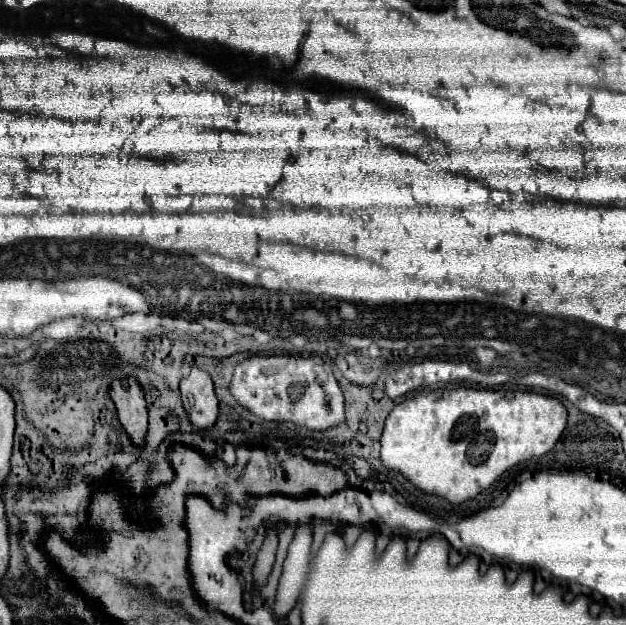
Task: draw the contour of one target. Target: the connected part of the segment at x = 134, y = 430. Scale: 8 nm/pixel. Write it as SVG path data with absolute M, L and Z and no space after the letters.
M136 378L128 380L114 380L110 388L110 396L118 410L118 420L132 440L136 448L146 446L146 432L148 432L148 412L142 388Z

